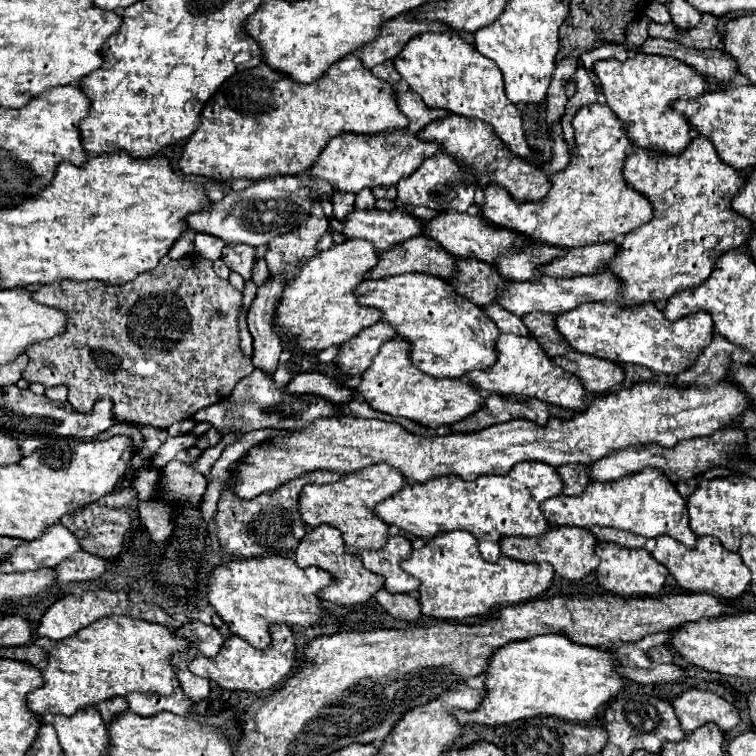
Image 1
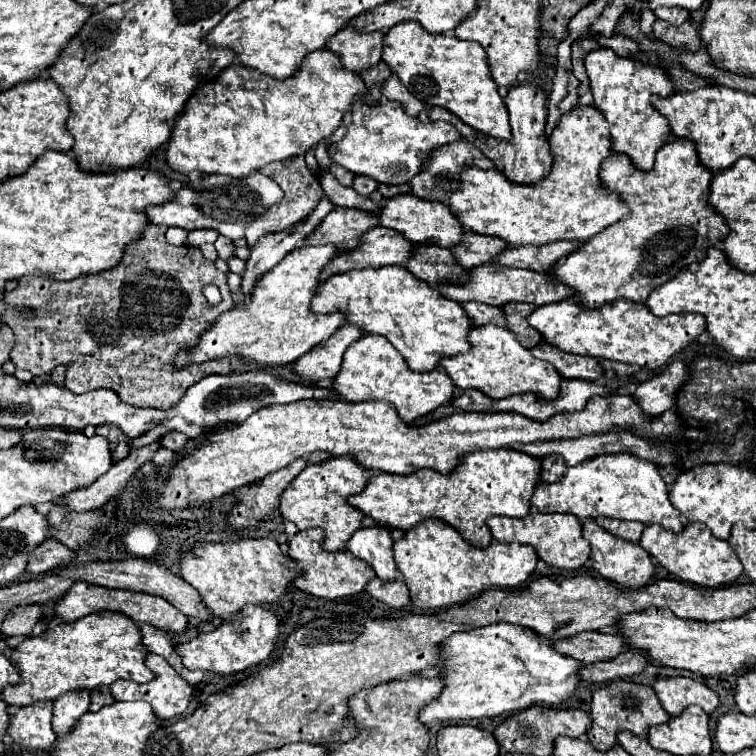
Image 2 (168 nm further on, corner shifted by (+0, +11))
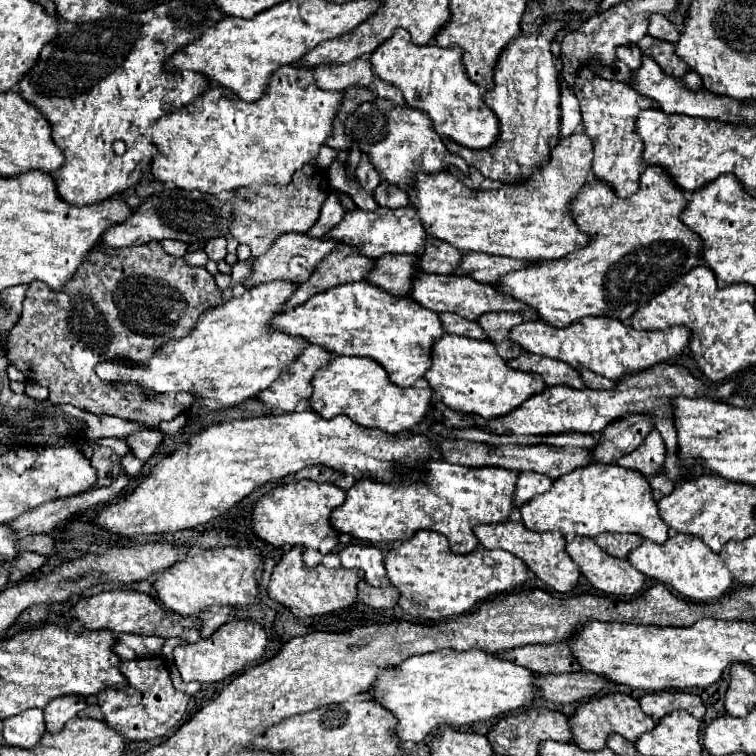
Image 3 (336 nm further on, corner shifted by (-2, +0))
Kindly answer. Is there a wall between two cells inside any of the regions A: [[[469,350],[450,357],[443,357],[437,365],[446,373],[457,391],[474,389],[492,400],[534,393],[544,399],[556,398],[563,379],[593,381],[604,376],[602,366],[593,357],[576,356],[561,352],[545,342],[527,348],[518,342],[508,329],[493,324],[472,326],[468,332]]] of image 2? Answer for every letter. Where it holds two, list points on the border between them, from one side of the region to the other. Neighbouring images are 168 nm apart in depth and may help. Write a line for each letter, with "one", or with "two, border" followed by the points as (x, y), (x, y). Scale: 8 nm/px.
A: two, border (529, 348), (528, 350), (531, 354), (547, 360), (562, 377)

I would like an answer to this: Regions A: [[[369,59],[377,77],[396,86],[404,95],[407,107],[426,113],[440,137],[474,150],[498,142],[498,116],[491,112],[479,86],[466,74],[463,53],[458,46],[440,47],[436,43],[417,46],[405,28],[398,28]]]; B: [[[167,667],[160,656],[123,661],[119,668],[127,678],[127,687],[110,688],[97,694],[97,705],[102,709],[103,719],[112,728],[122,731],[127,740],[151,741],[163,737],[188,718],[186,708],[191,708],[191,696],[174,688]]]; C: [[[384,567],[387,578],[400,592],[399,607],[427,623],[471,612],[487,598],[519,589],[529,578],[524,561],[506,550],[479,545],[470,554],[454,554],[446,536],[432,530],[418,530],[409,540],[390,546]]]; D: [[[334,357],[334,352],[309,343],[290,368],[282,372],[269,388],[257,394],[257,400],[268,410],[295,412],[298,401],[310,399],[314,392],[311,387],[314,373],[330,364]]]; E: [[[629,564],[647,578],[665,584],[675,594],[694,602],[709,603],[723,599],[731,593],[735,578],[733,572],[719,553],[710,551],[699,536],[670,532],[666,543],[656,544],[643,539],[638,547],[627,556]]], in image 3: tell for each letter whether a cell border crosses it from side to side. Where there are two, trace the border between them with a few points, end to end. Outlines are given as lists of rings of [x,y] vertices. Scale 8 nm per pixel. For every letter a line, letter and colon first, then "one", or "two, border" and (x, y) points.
A: one
B: one
C: one
D: one
E: one

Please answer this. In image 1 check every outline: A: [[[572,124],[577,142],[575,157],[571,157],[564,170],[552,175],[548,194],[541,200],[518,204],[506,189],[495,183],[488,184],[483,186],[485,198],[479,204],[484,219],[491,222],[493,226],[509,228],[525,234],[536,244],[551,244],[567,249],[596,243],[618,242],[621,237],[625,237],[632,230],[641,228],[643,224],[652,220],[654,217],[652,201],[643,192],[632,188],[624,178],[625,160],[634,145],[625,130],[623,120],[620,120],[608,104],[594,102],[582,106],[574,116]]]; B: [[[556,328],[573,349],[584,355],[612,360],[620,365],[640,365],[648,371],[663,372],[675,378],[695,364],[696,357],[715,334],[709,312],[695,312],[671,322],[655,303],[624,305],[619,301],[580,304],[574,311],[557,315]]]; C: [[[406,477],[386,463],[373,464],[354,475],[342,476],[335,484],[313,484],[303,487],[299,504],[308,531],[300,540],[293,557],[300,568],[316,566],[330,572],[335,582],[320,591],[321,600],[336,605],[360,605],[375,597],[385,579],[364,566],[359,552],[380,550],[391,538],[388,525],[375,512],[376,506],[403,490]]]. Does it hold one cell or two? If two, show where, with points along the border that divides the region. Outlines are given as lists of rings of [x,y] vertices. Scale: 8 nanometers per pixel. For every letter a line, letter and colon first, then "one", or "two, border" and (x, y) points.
A: one
B: one
C: two, border (308, 528), (321, 523), (333, 525), (341, 533), (346, 549), (358, 553)

